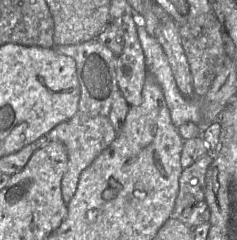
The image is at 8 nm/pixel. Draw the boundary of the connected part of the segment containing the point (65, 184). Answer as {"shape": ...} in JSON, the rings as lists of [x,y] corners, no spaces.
{"shape":[[[97,38],[74,45],[54,45],[53,49],[75,60],[80,86],[78,110],[67,121],[55,126],[46,136],[48,141],[59,141],[67,149],[68,165],[61,182],[61,192],[66,204],[77,189],[81,172],[116,138],[117,132],[109,120],[109,114],[119,89],[116,77],[117,56]]]}

